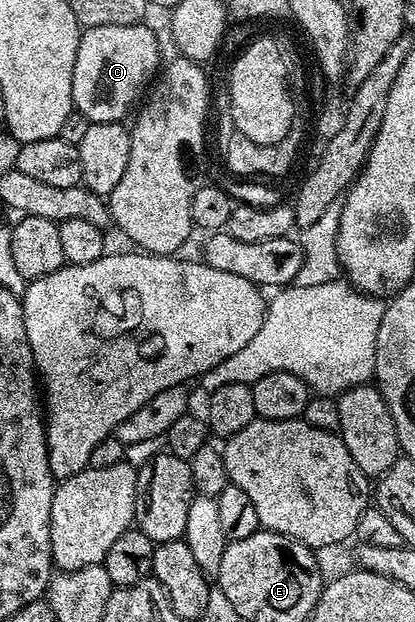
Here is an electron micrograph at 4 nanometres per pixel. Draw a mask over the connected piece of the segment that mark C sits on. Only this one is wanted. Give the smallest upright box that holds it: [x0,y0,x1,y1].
[72,22,162,124]

